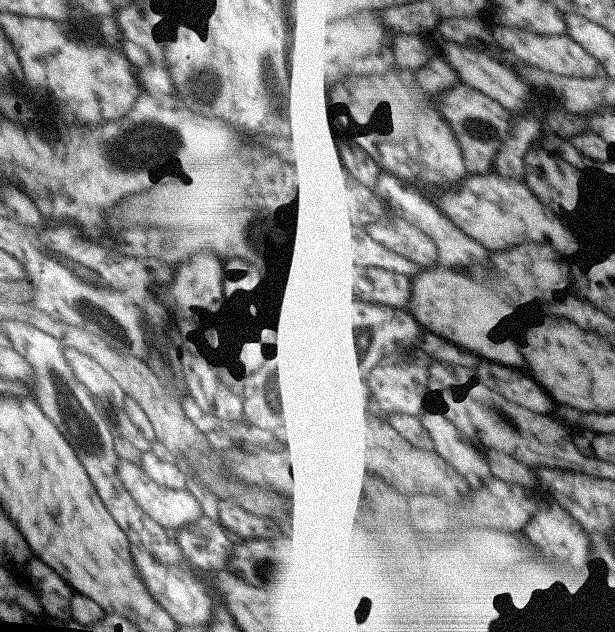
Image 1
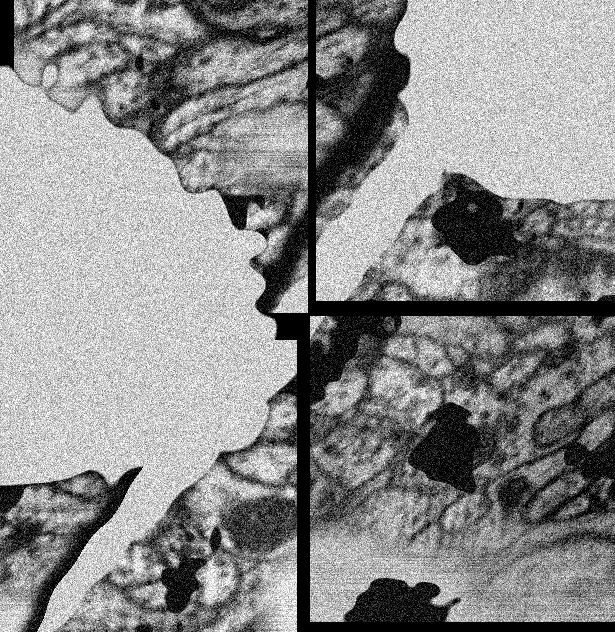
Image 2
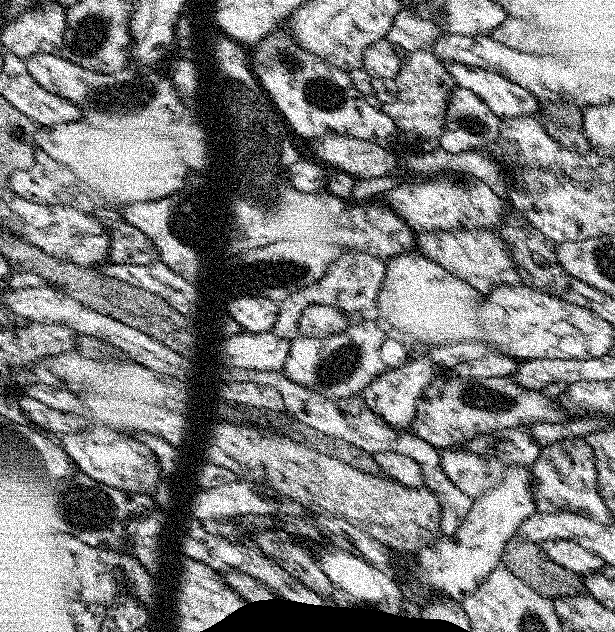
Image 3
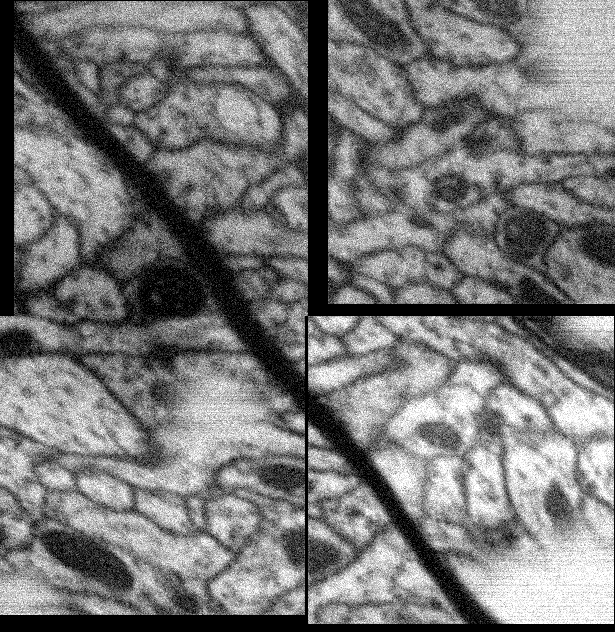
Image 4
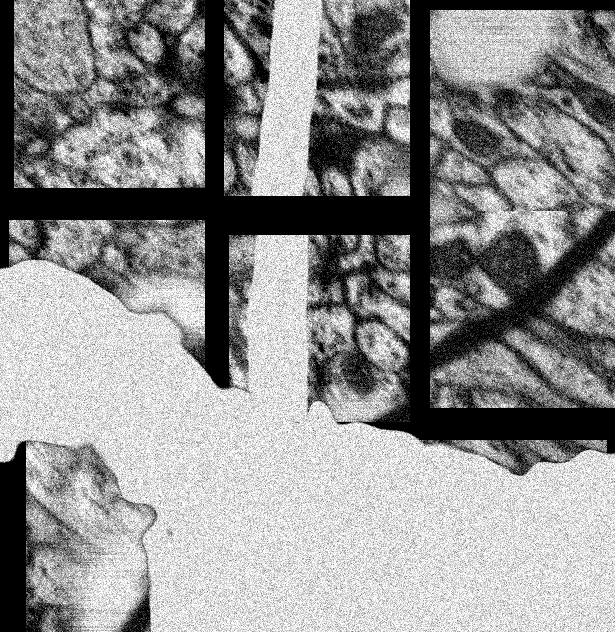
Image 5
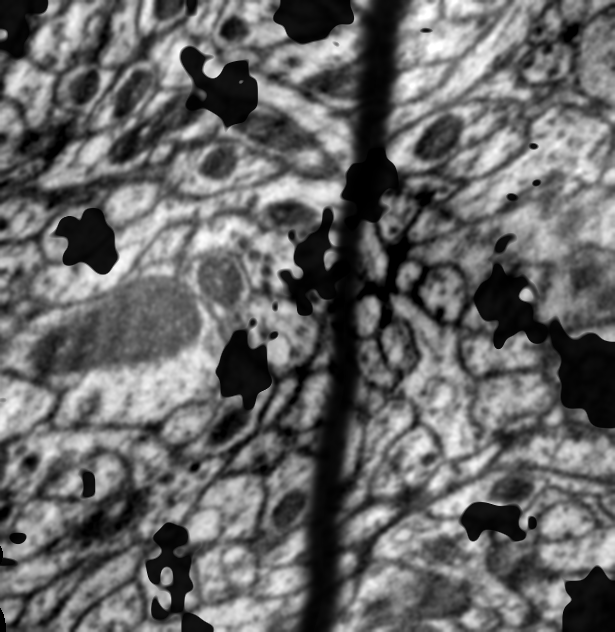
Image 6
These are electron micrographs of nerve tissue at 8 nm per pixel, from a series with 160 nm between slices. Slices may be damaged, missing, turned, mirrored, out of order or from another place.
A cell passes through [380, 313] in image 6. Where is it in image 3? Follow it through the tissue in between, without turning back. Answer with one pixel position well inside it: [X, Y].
[257, 315]

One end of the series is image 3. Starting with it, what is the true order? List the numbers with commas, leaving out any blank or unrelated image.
3, 1, 2, 5, 4, 6

